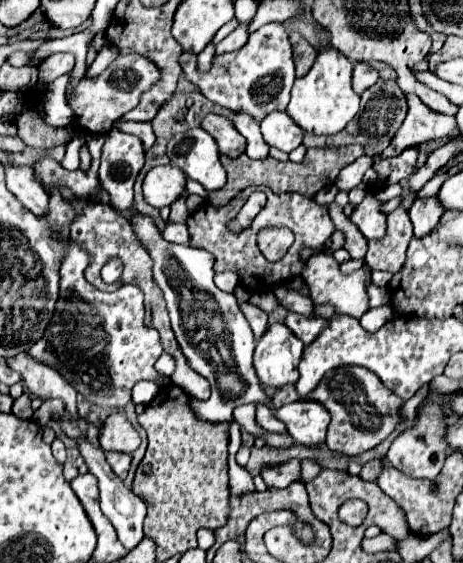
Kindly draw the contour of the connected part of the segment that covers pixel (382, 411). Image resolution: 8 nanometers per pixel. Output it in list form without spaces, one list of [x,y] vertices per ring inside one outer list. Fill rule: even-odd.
[[[365,367],[331,369],[329,373],[325,373],[321,385],[307,399],[323,403],[325,409],[331,413],[327,445],[329,449],[347,455],[357,455],[379,445],[395,429],[399,421],[397,413],[403,405],[403,399],[391,393],[391,389],[385,389],[385,385],[381,385],[381,379]]]

